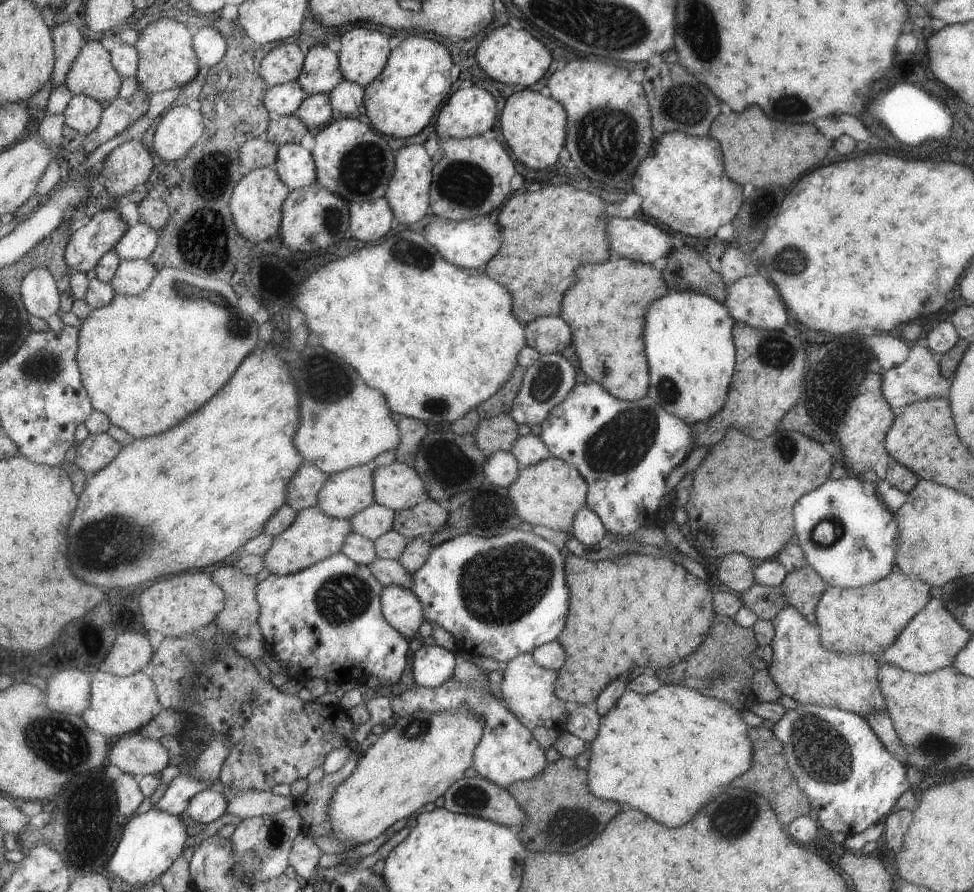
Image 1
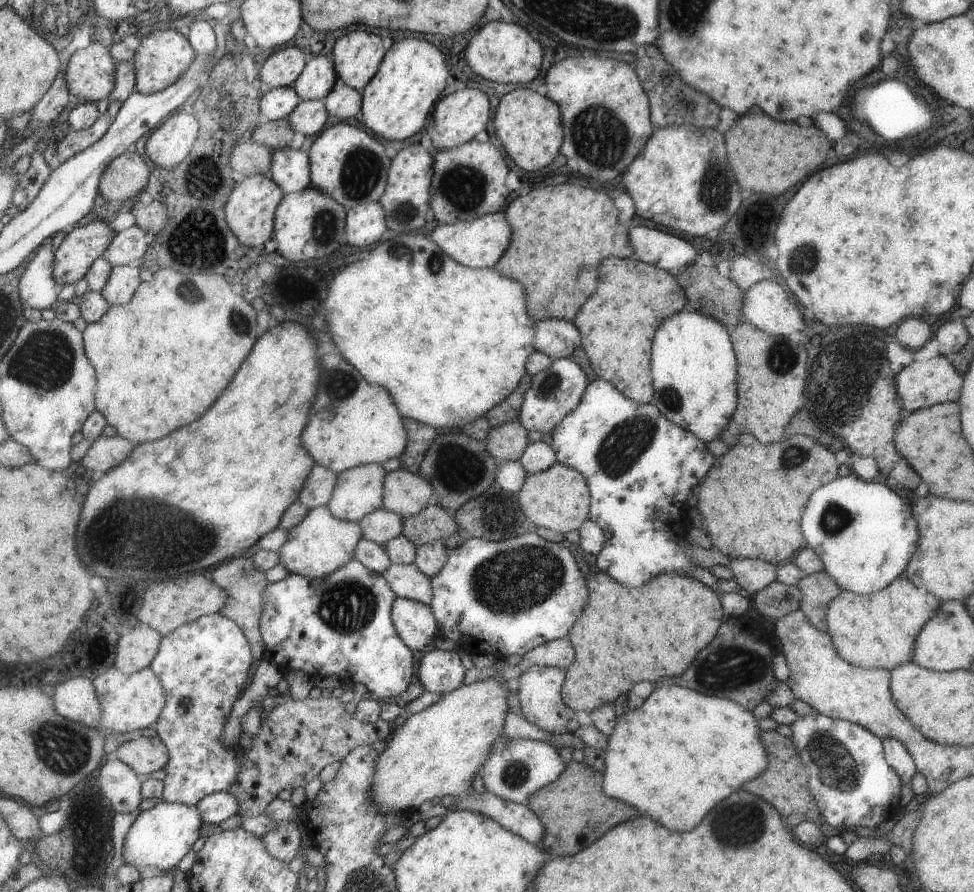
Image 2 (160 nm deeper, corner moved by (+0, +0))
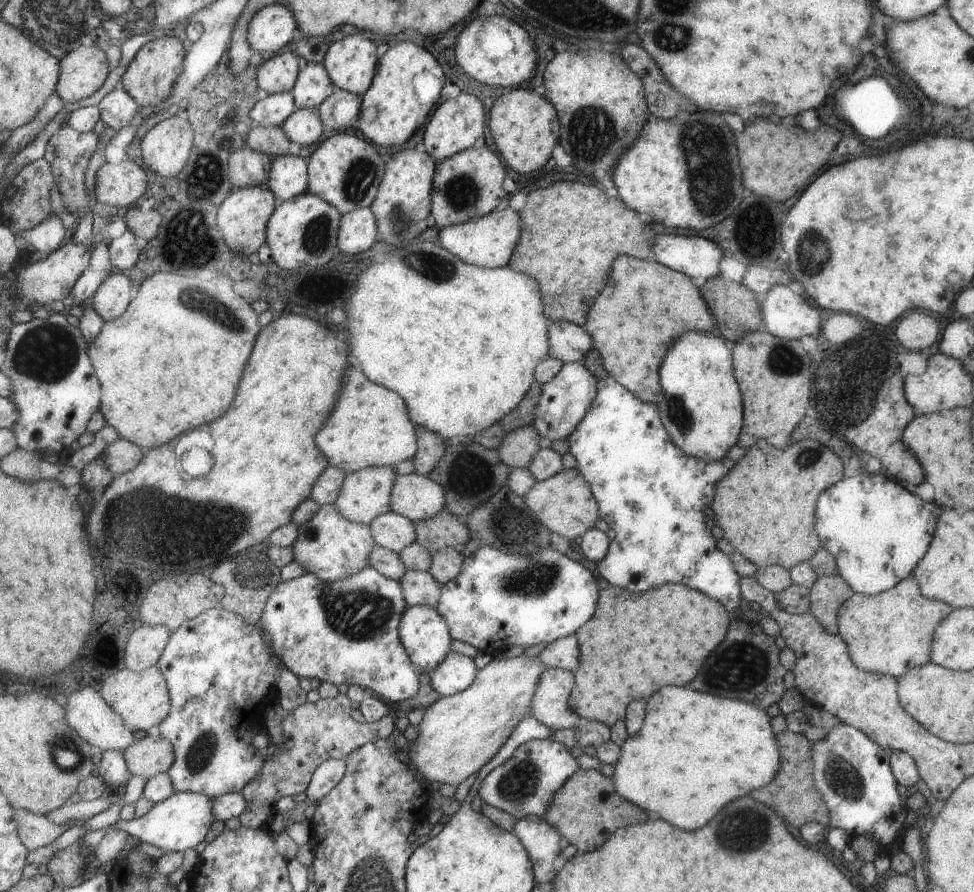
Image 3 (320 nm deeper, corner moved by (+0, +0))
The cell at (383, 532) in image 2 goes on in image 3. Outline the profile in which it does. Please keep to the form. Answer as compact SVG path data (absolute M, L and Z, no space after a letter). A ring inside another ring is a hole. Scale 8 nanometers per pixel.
M393 511L378 516L370 525L376 544L396 553L417 538L414 523Z

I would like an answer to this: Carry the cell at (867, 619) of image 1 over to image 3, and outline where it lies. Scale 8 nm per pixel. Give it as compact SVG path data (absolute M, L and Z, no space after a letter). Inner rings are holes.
M909 574L881 593L851 593L837 611L838 633L859 670L897 679L908 670L929 662L934 630L951 609L947 603L923 598L918 583Z

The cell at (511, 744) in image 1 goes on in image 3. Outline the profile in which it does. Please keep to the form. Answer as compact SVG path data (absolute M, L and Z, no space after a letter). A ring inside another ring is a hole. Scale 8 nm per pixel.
M551 738L529 739L519 746L503 764L493 768L474 790L483 804L491 805L514 819L535 816L542 818L549 809L553 794L577 770L577 762L568 748Z

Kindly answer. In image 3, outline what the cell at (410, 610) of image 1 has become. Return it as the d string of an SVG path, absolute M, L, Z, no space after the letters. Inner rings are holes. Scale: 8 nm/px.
M427 605L406 606L401 617L399 617L398 626L399 638L403 646L407 646L407 654L410 655L410 661L416 666L416 673L430 674L436 666L451 652L449 649L450 637L449 627L446 619L442 617L433 607Z

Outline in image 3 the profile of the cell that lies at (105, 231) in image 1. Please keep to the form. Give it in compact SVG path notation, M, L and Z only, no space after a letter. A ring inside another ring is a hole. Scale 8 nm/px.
M69 238L61 247L53 251L47 258L37 256L35 261L26 266L17 275L18 290L21 300L29 304L48 307L55 300L63 300L71 295L77 280L90 268L92 244L75 244Z

